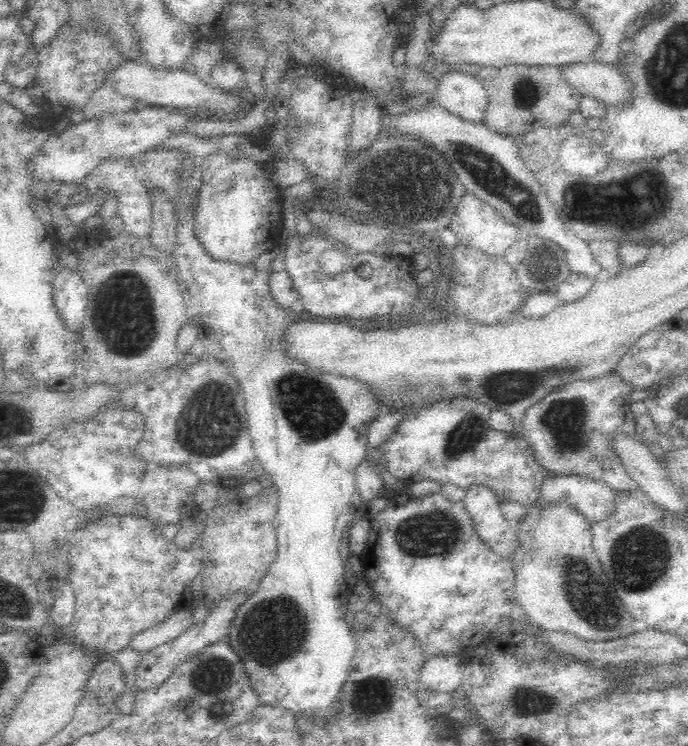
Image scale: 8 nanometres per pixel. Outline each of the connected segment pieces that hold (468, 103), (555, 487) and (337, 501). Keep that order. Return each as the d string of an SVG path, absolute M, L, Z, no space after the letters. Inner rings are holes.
M463 67L448 68L438 79L438 104L446 112L474 124L485 121L487 90L471 71Z
M553 474L542 483L539 496L546 501L570 501L592 524L599 524L615 511L617 492L601 478Z
M183 136L182 140L176 141L170 146L173 147L174 153L177 153L179 158L179 165L175 172L175 189L173 190L173 214L175 219L175 233L174 233L174 248L172 253L178 258L177 266L180 268L180 290L184 296L184 307L186 308L186 317L188 324L196 330L197 338L199 339L199 349L209 356L215 357L222 361L230 371L230 375L238 382L242 390L245 400L245 409L247 414L247 425L249 430L249 437L251 438L251 445L255 451L256 458L262 466L262 471L265 479L269 482L271 494L280 494L280 496L271 496L271 498L280 498L280 512L274 518L274 526L278 532L278 560L276 564L272 564L272 568L268 569L264 578L258 583L256 593L248 598L248 602L242 605L240 612L236 614L236 620L232 622L230 632L228 634L227 642L236 649L236 653L240 657L246 671L249 672L252 687L258 692L260 703L278 704L284 708L288 708L296 713L298 716L304 717L306 721L312 722L314 726L328 725L329 722L338 721L342 715L342 698L344 698L344 684L348 681L350 661L355 647L355 616L357 613L357 605L359 600L358 591L353 586L352 571L345 564L342 557L339 555L339 538L348 524L348 520L354 520L357 515L357 504L359 503L359 496L357 495L357 488L355 487L355 469L366 458L366 450L368 450L368 426L378 418L386 408L384 403L380 401L380 396L376 392L376 388L360 378L354 376L344 376L338 372L326 372L322 368L310 366L308 362L292 356L292 344L288 344L288 338L292 336L290 333L290 326L298 323L300 318L304 316L301 312L283 308L272 296L270 292L272 269L267 268L262 270L256 266L255 261L236 261L236 260L221 260L215 258L205 243L199 238L196 233L196 212L199 206L199 158L196 156L194 142L189 136Z

